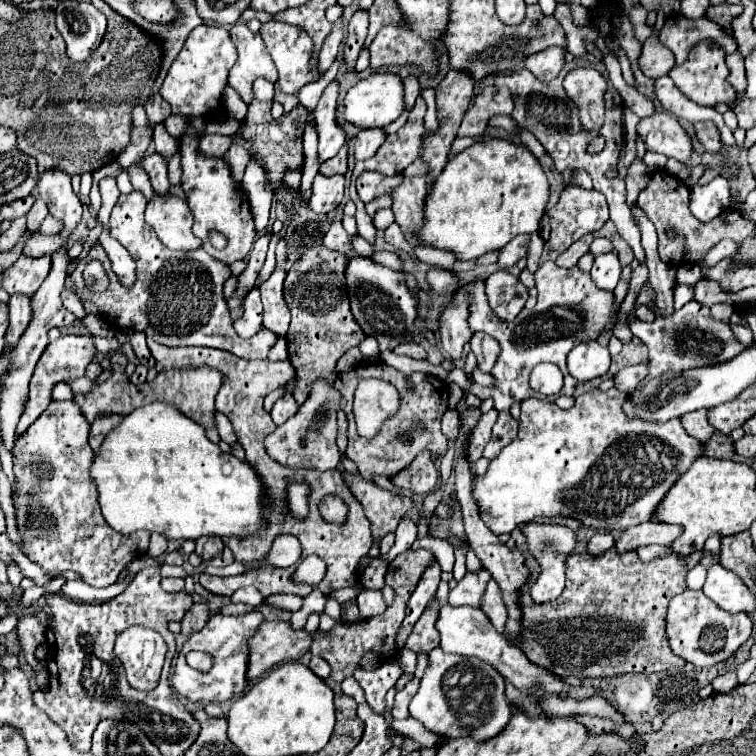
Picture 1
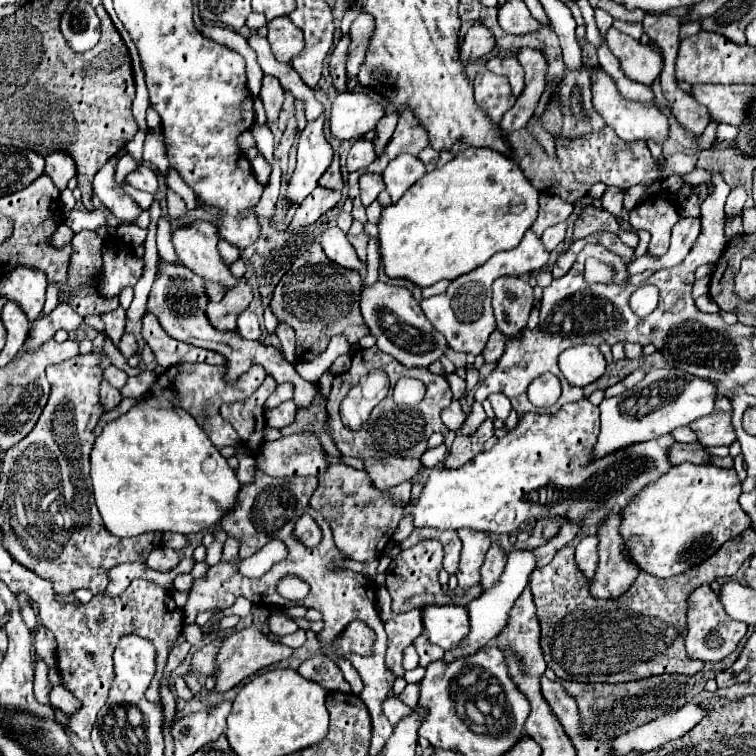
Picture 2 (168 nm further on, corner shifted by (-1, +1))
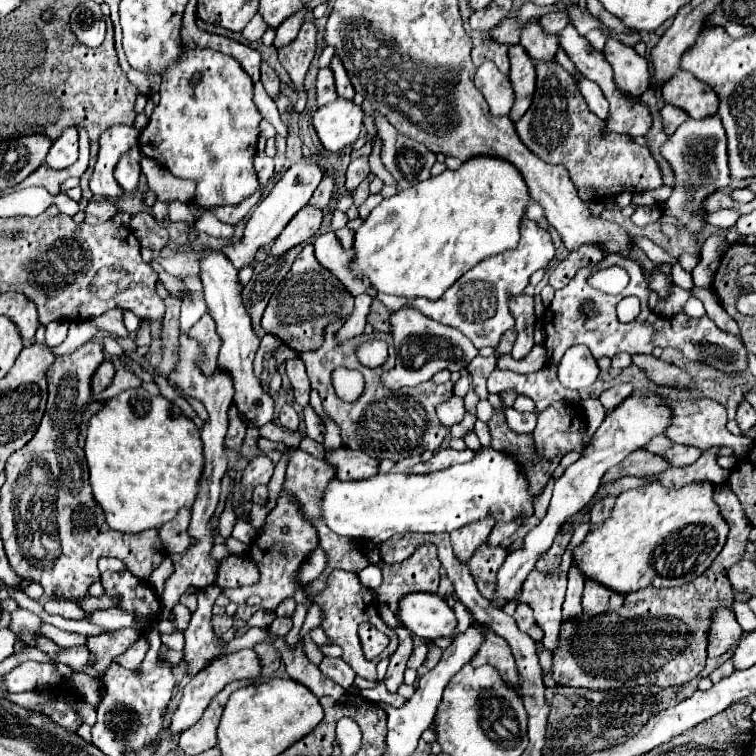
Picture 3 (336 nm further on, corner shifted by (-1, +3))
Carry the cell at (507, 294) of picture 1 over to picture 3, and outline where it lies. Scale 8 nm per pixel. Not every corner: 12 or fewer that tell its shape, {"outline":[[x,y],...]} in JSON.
{"outline":[[526,294],[510,298],[518,340],[514,360],[534,346],[534,300]]}

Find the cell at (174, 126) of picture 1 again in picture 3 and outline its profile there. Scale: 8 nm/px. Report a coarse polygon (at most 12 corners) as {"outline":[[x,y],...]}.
{"outline":[[170,202],[170,220],[194,224],[184,202]]}

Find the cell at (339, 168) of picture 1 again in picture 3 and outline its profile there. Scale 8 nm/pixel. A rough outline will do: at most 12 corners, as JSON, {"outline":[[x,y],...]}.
{"outline":[[324,176],[310,198],[310,206],[324,208],[328,204],[334,178]]}

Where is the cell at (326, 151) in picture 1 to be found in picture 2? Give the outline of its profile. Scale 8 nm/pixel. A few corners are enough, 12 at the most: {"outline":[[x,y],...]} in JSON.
{"outline":[[326,116],[308,122],[298,138],[298,162],[286,190],[302,202],[332,162]]}

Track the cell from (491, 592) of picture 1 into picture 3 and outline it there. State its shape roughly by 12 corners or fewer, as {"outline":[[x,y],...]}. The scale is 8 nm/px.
{"outline":[[496,522],[488,542],[502,546],[522,522]]}

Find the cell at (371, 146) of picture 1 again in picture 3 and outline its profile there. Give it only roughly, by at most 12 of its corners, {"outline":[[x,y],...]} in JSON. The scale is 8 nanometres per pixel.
{"outline":[[368,158],[352,160],[346,170],[346,192],[368,178]]}

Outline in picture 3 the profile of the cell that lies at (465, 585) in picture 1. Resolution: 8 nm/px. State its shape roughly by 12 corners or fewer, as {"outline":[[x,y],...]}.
{"outline":[[492,518],[452,530],[452,546],[460,562],[488,540]]}

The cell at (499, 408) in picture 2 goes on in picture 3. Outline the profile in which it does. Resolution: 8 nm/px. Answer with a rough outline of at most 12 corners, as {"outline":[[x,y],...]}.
{"outline":[[476,356],[468,364],[474,390],[488,398],[486,380],[496,368],[496,356]]}

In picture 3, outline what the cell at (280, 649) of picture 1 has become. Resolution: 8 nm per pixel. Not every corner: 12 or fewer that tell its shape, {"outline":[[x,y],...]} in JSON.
{"outline":[[254,650],[210,662],[186,684],[170,734],[182,734],[202,718],[226,684],[254,678]]}

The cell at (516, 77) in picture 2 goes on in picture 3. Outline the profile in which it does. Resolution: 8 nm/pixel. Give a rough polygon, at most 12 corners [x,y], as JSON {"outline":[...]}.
{"outline":[[496,42],[472,48],[474,66],[492,60],[504,74],[510,70],[508,48]]}

